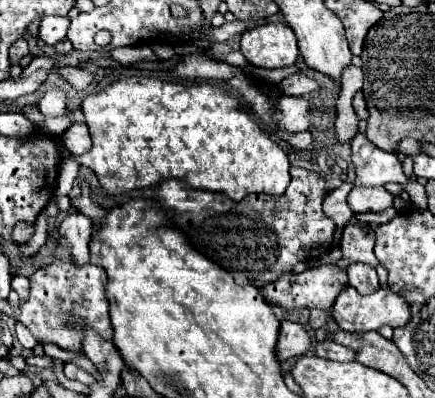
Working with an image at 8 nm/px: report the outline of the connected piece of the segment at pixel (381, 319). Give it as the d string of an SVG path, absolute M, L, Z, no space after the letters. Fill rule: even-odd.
M347 285L335 301L333 319L343 331L365 333L365 331L375 331L383 325L391 325L391 327L407 325L407 319L411 319L411 307L407 307L407 303L403 303L403 297L395 295L395 291L391 291L387 285L375 289L375 293L371 293L371 295L359 295L359 291L355 291L355 287Z

